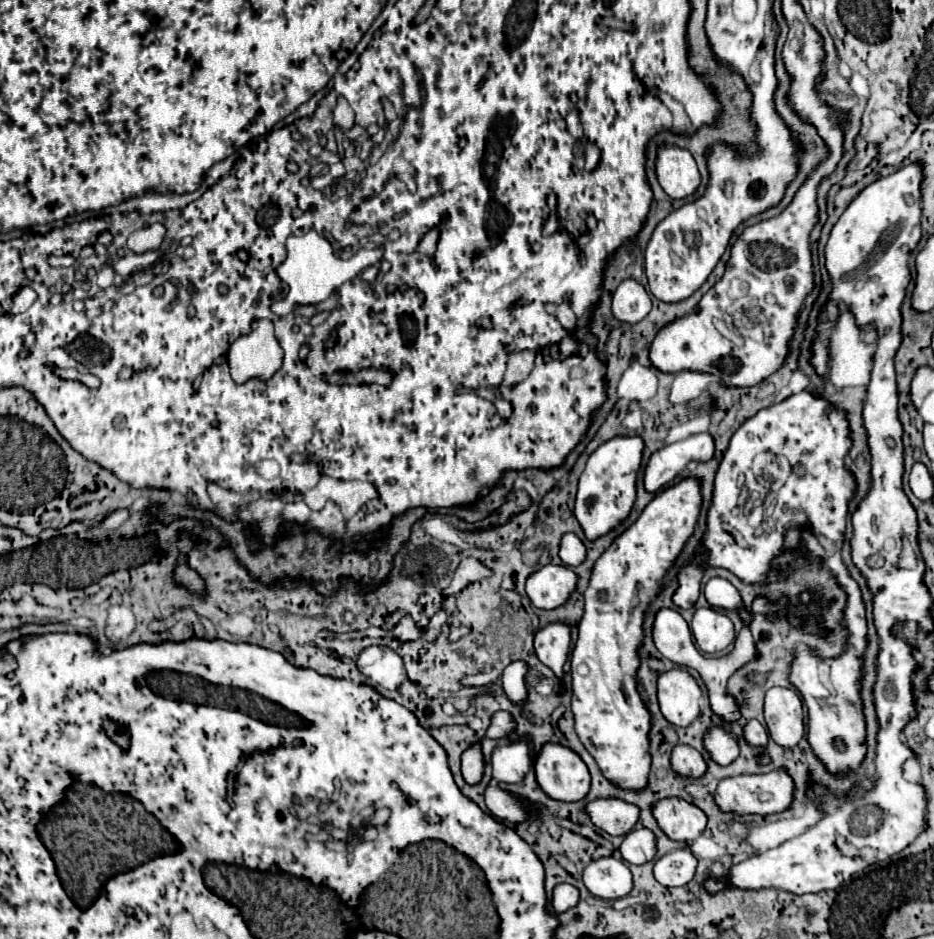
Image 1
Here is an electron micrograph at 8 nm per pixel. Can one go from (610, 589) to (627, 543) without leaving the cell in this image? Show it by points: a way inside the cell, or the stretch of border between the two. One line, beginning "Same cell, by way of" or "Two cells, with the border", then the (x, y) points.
Same cell, by way of (612, 589), (632, 572)

